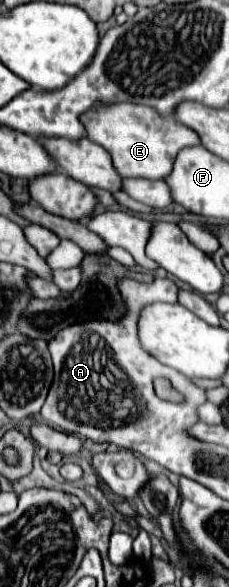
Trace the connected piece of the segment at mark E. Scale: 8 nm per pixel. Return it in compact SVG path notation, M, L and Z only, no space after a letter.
M116 103L112 107L96 105L92 111L82 115L86 137L102 145L114 159L114 167L122 177L142 179L166 179L172 171L174 159L180 149L200 145L198 135L176 119L160 119L150 107L134 103Z

